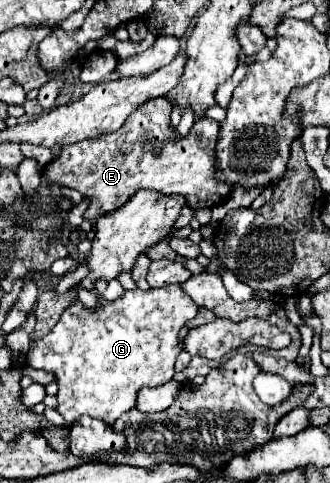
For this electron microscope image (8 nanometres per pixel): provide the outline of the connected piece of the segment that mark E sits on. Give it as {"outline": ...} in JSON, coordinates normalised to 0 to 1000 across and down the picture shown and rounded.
{"outline":[[[476,201],[403,230],[361,271],[197,300],[185,325],[130,350],[130,375],[148,387],[209,387],[252,400],[270,412],[258,453],[355,437],[421,391],[458,391],[488,404],[555,404],[579,433],[652,429],[700,400],[700,383],[664,379],[645,366],[658,280],[664,255],[609,242],[585,255],[567,284],[548,284],[518,259],[518,209]]]}

